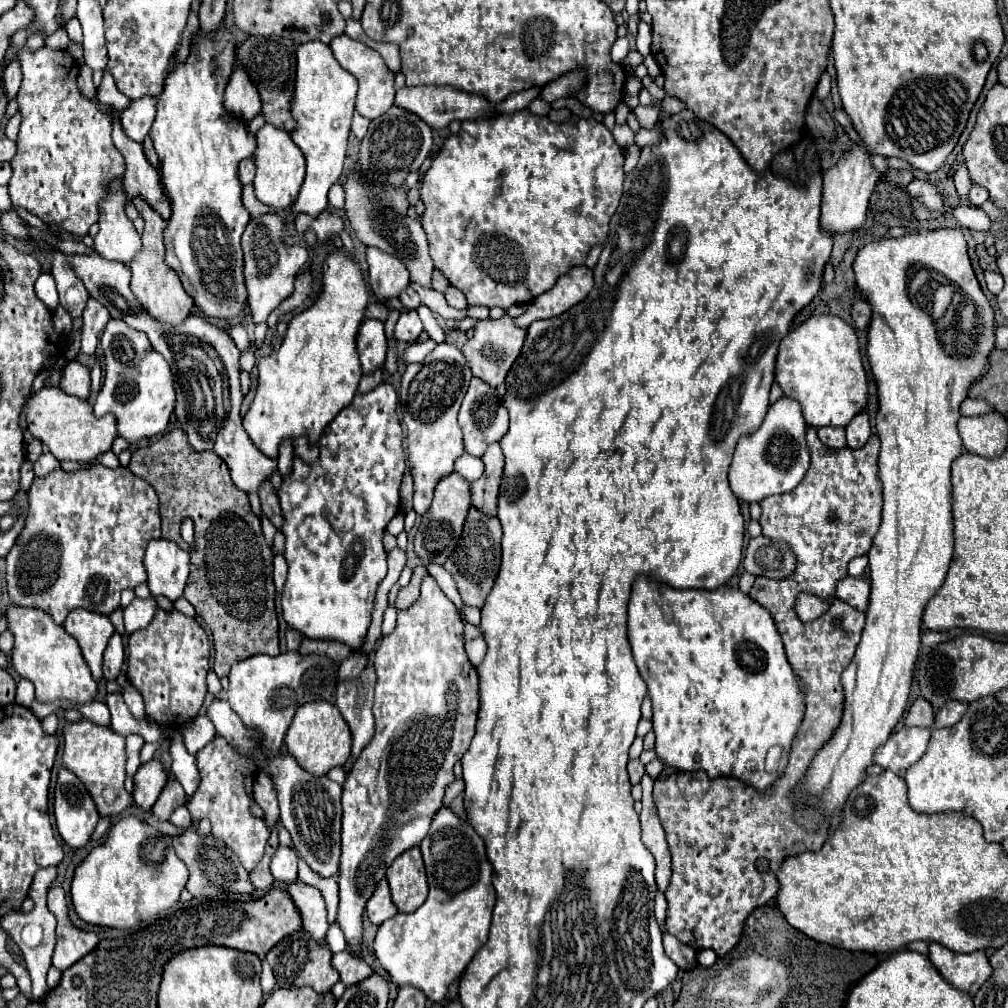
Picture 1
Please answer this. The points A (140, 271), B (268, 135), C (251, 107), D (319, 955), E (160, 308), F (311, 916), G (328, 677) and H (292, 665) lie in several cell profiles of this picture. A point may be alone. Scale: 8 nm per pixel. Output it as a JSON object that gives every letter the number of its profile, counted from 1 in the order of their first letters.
{"A":1,"B":2,"C":3,"D":4,"E":1,"F":5,"G":6,"H":6}

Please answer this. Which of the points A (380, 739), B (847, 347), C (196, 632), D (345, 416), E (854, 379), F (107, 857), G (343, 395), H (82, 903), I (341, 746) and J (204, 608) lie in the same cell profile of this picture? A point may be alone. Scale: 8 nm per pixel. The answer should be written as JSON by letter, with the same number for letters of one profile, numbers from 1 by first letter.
{"A":1,"B":2,"C":3,"D":4,"E":2,"F":5,"G":6,"H":5,"I":7,"J":8}

